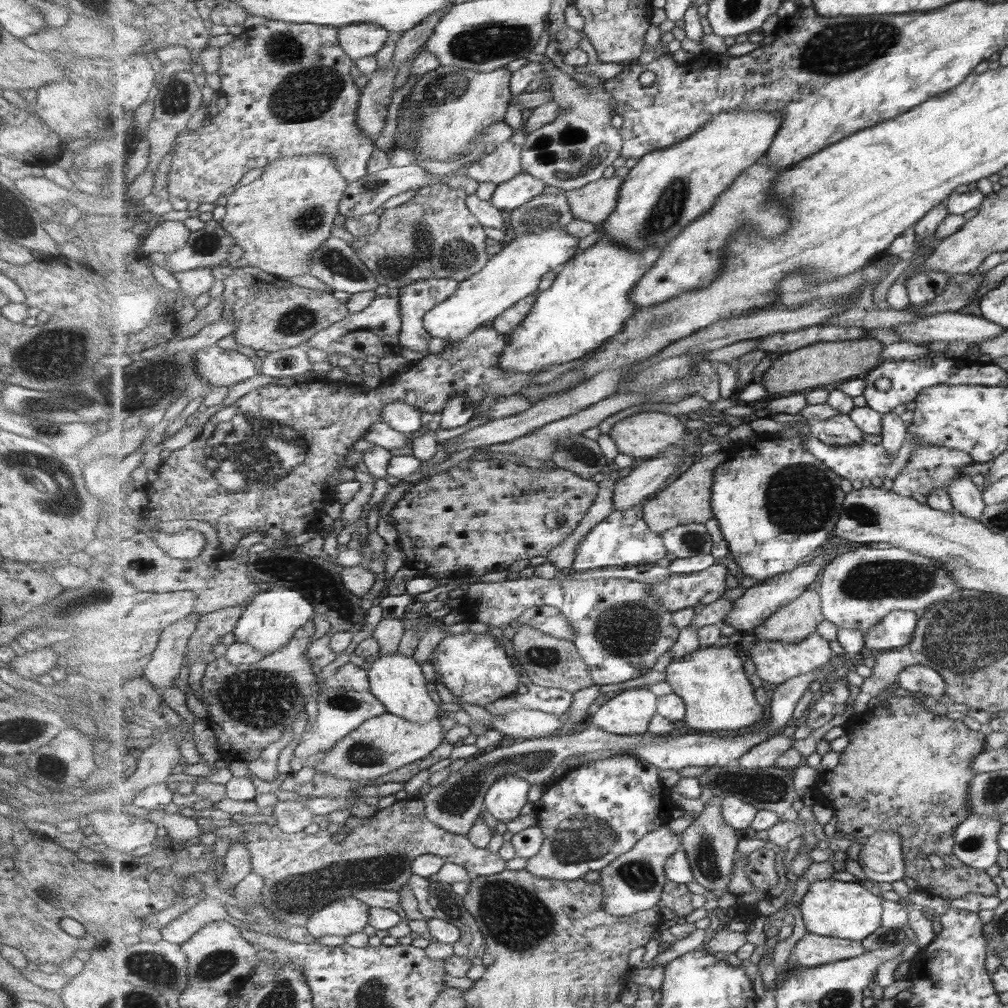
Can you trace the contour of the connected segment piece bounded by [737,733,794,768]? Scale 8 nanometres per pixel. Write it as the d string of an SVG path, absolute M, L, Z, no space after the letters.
M782 733L773 735L769 740L763 741L746 752L737 763L745 768L765 768L776 764L777 759L791 748L793 737L788 738Z

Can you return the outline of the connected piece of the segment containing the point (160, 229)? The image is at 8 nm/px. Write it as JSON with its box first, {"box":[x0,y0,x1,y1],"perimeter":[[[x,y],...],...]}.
{"box":[142,221,191,256],"perimeter":[[[164,221],[149,232],[150,236],[142,242],[145,256],[166,256],[188,245],[191,230],[183,222]]]}

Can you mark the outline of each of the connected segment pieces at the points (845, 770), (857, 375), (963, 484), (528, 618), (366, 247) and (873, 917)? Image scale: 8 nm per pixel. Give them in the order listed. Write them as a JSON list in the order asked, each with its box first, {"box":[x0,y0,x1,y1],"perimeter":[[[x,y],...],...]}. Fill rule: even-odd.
[{"box":[811,697,997,899],"perimeter":[[[890,697],[886,701],[881,702],[874,708],[861,713],[860,715],[854,715],[849,718],[844,724],[843,728],[845,734],[848,737],[849,743],[845,747],[839,756],[838,764],[831,770],[821,774],[819,777],[819,782],[815,786],[811,786],[811,796],[813,796],[815,802],[825,805],[834,810],[836,814],[836,829],[839,832],[846,833],[847,835],[852,835],[853,837],[858,837],[860,839],[867,839],[884,830],[894,830],[901,841],[903,841],[903,858],[906,864],[906,876],[913,879],[919,886],[920,890],[924,891],[929,895],[937,895],[943,899],[956,899],[961,898],[969,893],[979,893],[985,896],[997,896],[997,884],[991,880],[991,876],[987,874],[984,870],[976,869],[975,867],[969,866],[964,863],[953,850],[953,845],[955,845],[955,833],[956,829],[962,823],[971,816],[970,806],[968,804],[968,794],[970,793],[970,784],[972,778],[979,772],[971,768],[973,759],[979,756],[982,752],[987,751],[985,747],[985,736],[987,735],[987,730],[982,729],[979,731],[971,730],[962,719],[952,720],[947,718],[946,715],[933,714],[925,708],[924,699],[918,697]],[[929,854],[936,854],[941,857],[945,866],[944,869],[935,869],[931,867],[929,863]]]},{"box":[759,338,885,396],"perimeter":[[[865,338],[843,342],[822,342],[806,346],[806,348],[784,354],[773,362],[759,378],[760,384],[767,390],[767,394],[791,396],[793,393],[818,389],[827,384],[833,384],[833,382],[865,379],[866,375],[883,362],[881,359],[883,345],[885,344],[875,338]]]},{"box":[947,474,986,520],"perimeter":[[[962,474],[948,486],[947,491],[951,495],[954,510],[967,515],[967,518],[980,520],[986,505],[983,502],[982,489],[973,484],[971,476]]]},{"box":[520,604,577,642],"perimeter":[[[537,604],[523,614],[520,622],[533,629],[541,630],[544,634],[561,638],[561,640],[575,642],[577,638],[577,633],[573,631],[567,616],[552,605]]]},{"box":[349,180,492,289],"perimeter":[[[448,180],[421,187],[416,195],[406,203],[387,209],[380,216],[377,233],[354,237],[353,242],[349,244],[374,272],[379,284],[384,284],[389,288],[401,289],[419,280],[429,280],[430,278],[454,278],[462,283],[474,274],[481,272],[492,257],[492,254],[486,249],[488,238],[485,228],[466,203],[468,195],[465,187],[449,187]]]},{"box":[801,880,884,942],"perimeter":[[[818,880],[808,887],[803,896],[801,912],[809,933],[862,942],[882,925],[884,900],[856,881]]]}]

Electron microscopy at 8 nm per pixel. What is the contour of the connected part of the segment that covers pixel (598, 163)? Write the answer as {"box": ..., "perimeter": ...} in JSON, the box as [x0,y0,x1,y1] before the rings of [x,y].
{"box":[522,62,622,192],"perimeter":[[[554,62],[546,64],[544,72],[549,72],[553,77],[554,101],[565,106],[559,118],[527,135],[522,146],[522,167],[549,186],[562,188],[565,192],[580,189],[601,180],[603,172],[621,157],[622,134],[611,124],[614,116],[612,95],[601,85],[593,88],[587,96],[587,90],[566,74],[564,67],[558,67]]]}

